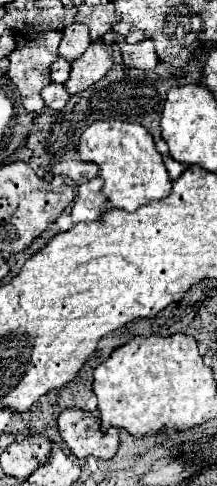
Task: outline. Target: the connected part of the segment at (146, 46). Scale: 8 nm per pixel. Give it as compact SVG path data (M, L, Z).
M105 34L103 36L107 44L115 42L121 46L121 58L123 58L123 64L125 66L131 66L131 68L139 68L139 70L151 70L157 66L159 58L155 54L155 48L153 48L153 42L141 42L141 44L125 44L121 40L119 34Z

